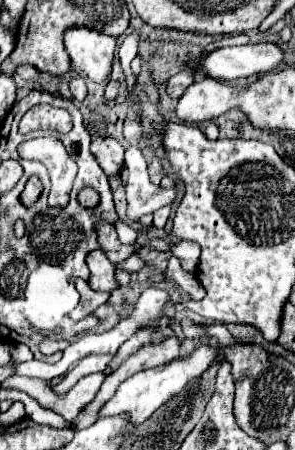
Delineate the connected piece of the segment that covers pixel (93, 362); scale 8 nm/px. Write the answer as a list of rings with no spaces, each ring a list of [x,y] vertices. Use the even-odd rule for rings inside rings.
[[[87,356],[87,358],[79,360],[77,366],[67,374],[67,378],[63,382],[59,382],[57,386],[51,386],[51,390],[55,394],[69,392],[77,384],[79,378],[83,378],[83,376],[87,376],[91,372],[97,372],[97,370],[105,370],[105,366],[109,364],[109,360],[111,360],[111,356]]]

